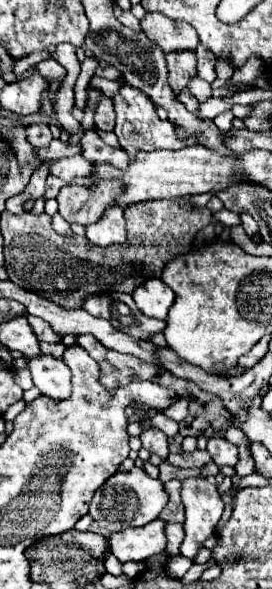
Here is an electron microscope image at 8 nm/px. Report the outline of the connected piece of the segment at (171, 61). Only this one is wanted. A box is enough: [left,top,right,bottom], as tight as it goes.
[166,52,196,92]

